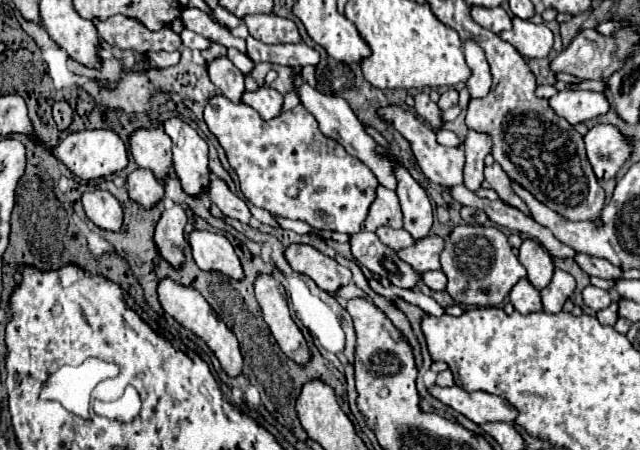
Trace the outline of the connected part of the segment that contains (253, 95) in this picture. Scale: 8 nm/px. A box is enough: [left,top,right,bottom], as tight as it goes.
[243,70,283,119]

